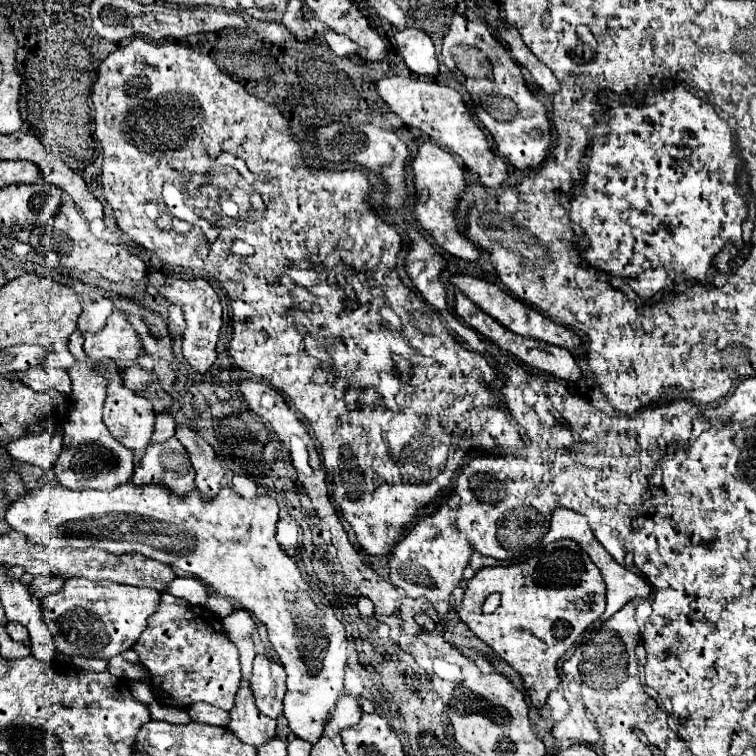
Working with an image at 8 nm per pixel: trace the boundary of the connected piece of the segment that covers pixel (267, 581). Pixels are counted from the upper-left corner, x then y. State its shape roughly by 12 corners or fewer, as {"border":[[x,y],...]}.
{"border":[[46,484],[6,510],[42,546],[142,554],[232,598],[310,744],[346,628],[276,540],[278,502]]}

